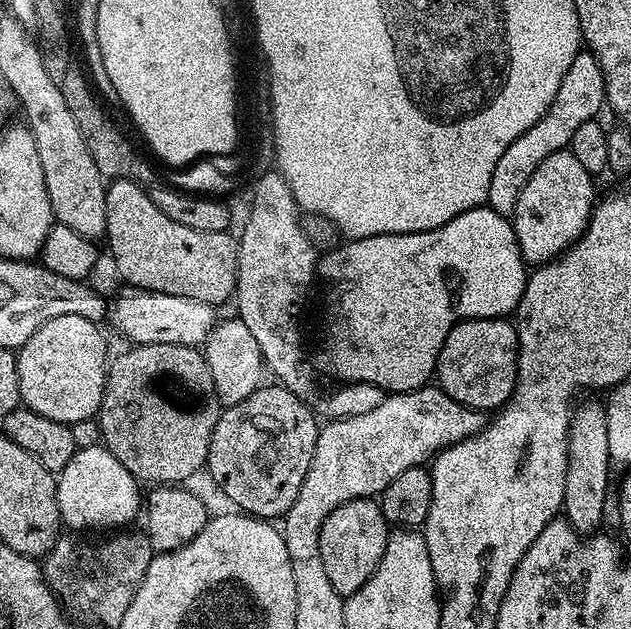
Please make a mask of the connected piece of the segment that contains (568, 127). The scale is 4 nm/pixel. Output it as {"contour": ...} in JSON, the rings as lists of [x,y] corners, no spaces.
{"contour":[[[582,50],[578,52],[575,62],[571,62],[571,70],[563,74],[559,91],[543,118],[539,118],[531,130],[519,134],[519,138],[515,138],[515,142],[503,150],[499,162],[495,162],[495,170],[491,174],[491,190],[487,190],[487,207],[495,210],[495,214],[512,217],[519,202],[519,194],[523,194],[523,186],[531,182],[531,174],[539,170],[539,162],[543,162],[543,158],[551,158],[551,154],[566,151],[579,126],[583,126],[583,122],[598,119],[602,115],[601,107],[604,109],[606,104],[603,70],[592,52]]]}

